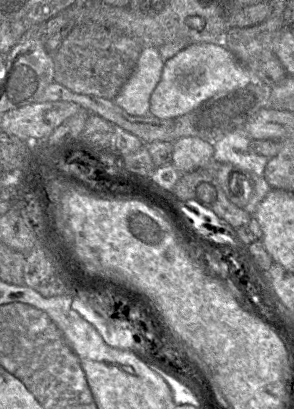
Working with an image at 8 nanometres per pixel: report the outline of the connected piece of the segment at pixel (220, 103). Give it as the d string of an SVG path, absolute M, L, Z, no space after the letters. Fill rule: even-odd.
M254 80L244 88L230 92L220 92L203 102L193 111L170 119L159 119L149 113L145 116L131 116L113 100L94 95L77 94L56 82L48 85L35 103L43 103L47 101L76 103L91 114L99 115L114 126L119 126L127 132L137 136L144 144L149 144L155 141L174 142L182 137L197 137L213 143L235 129L242 129L252 116L254 116L260 109L268 106L270 94L270 86Z

